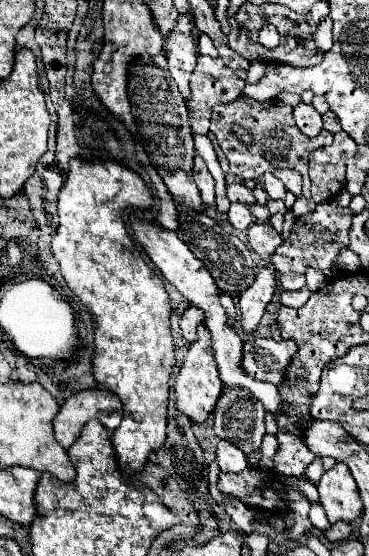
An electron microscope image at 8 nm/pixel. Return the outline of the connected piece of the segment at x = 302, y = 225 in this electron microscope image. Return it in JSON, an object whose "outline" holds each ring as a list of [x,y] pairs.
{"outline":[[[336,200],[318,204],[314,212],[298,216],[288,240],[282,242],[280,248],[272,254],[272,264],[280,272],[280,288],[282,290],[300,290],[306,282],[306,268],[316,268],[324,272],[328,278],[336,276],[336,256],[342,248],[348,246],[348,232],[352,226],[352,210],[338,206]]]}

